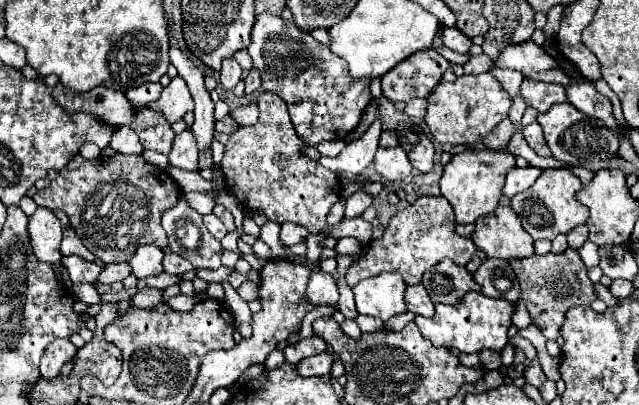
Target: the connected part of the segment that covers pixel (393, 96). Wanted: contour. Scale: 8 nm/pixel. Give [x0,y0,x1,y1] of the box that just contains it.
[383,49,449,103]

